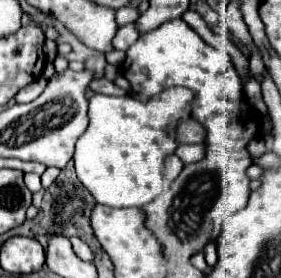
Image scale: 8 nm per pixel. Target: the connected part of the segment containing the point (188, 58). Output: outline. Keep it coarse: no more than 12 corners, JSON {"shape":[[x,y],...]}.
{"shape":[[183,18],[139,36],[131,96],[197,94],[207,156],[141,208],[167,260],[217,242],[247,204],[243,88]]}

